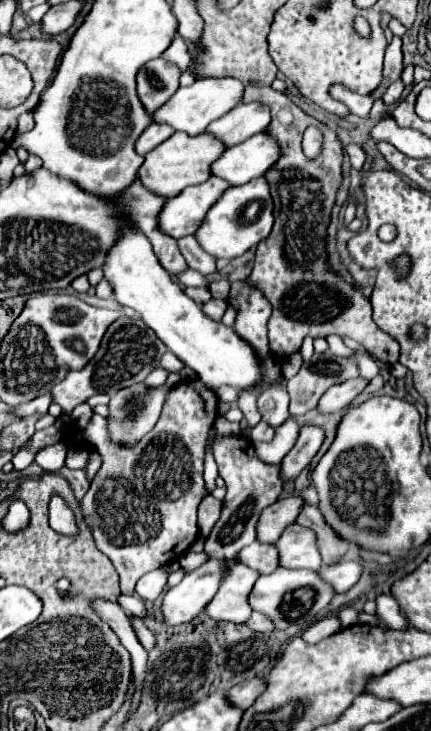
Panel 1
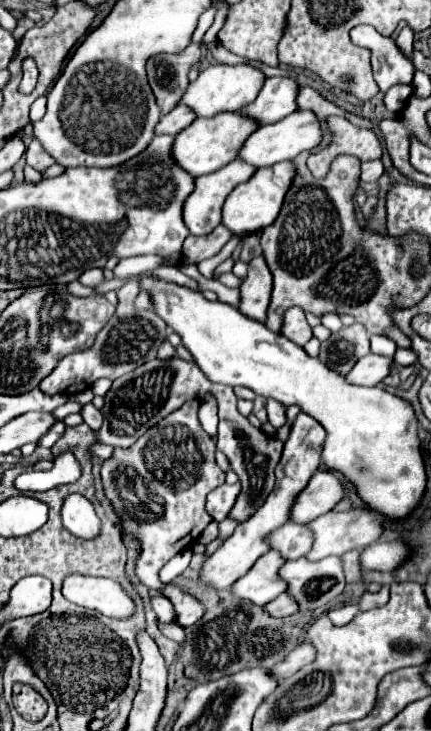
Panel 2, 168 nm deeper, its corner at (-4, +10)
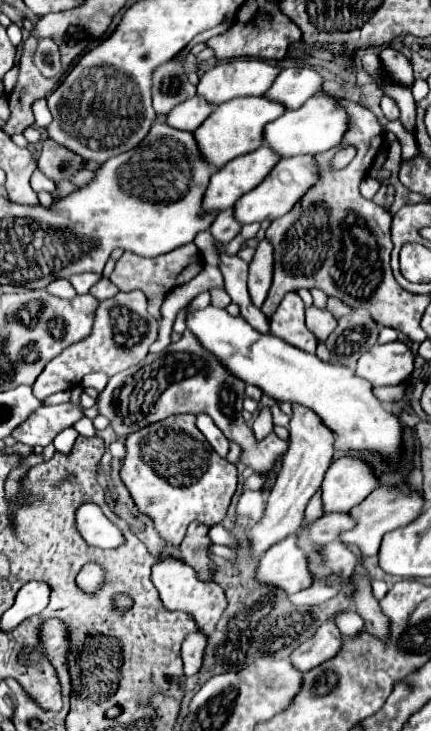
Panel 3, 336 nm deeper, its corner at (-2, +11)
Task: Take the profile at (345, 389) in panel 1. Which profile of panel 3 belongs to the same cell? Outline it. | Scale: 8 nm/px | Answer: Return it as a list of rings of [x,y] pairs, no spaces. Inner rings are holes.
[[[403,342],[375,344],[357,362],[357,376],[373,386],[395,386],[407,380],[413,370],[413,352]]]

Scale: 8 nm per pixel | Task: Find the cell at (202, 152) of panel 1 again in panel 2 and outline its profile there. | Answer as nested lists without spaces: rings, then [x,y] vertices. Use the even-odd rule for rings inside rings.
[[[239,111],[233,113],[219,113],[217,117],[205,117],[205,119],[197,119],[193,125],[189,125],[185,131],[181,131],[175,137],[173,143],[173,157],[177,161],[179,167],[183,167],[187,173],[191,173],[193,177],[199,175],[207,175],[213,173],[221,167],[225,167],[227,163],[235,161],[241,145],[247,141],[247,137],[259,127],[259,123]]]

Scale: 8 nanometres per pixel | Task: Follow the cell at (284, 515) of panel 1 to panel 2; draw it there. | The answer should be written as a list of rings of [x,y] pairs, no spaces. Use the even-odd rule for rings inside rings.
[[[321,469],[311,477],[309,485],[299,493],[291,509],[291,521],[295,523],[313,521],[333,511],[335,505],[345,497],[347,493],[343,487],[343,479],[335,471]]]

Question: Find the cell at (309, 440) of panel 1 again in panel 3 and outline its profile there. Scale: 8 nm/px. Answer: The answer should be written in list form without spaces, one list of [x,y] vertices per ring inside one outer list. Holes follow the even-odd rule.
[[[299,404],[293,406],[293,416],[289,422],[289,450],[283,456],[281,470],[277,474],[277,480],[267,496],[265,514],[259,522],[247,526],[247,548],[251,560],[257,560],[263,556],[273,544],[279,540],[291,536],[297,532],[299,524],[303,522],[303,514],[307,508],[307,500],[319,490],[319,484],[323,480],[323,474],[327,472],[331,460],[333,460],[333,432],[321,424],[321,420],[311,412],[309,408],[303,408]]]

